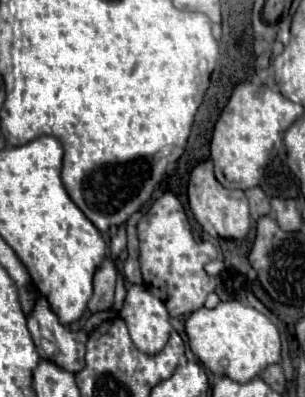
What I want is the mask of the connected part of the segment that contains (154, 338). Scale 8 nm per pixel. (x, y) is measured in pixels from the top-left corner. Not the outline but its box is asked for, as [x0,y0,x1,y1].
[120,286,172,356]

